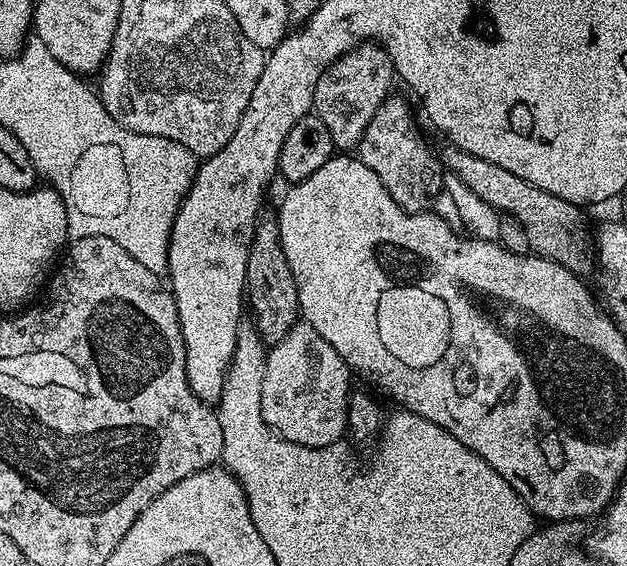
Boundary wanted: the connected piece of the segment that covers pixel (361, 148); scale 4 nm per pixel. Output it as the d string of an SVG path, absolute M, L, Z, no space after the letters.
M391 95L384 103L380 103L376 115L372 115L372 123L368 123L356 147L356 156L364 163L364 167L372 167L372 171L376 171L399 207L409 213L423 212L425 177L430 169L430 145L422 138L422 133L414 122L414 113L404 98Z

